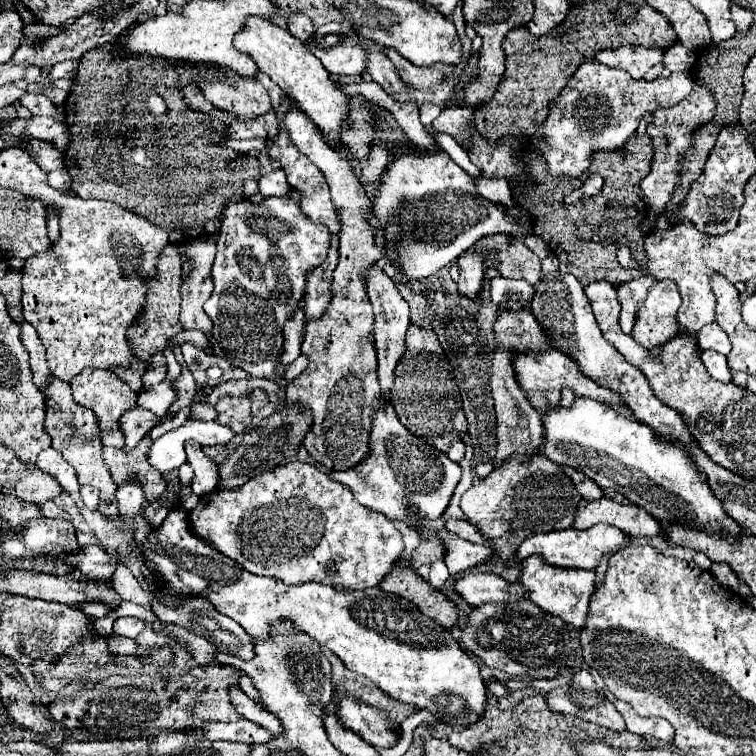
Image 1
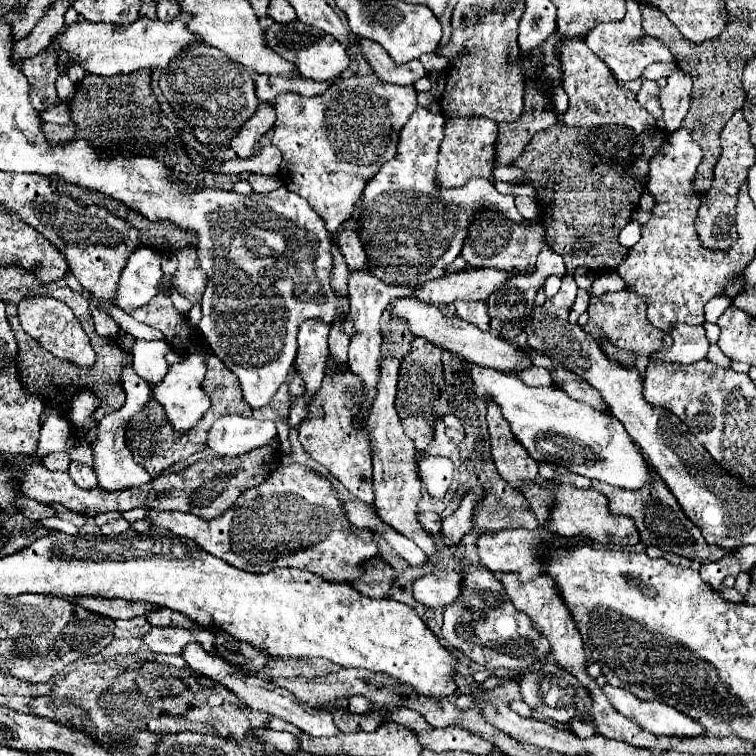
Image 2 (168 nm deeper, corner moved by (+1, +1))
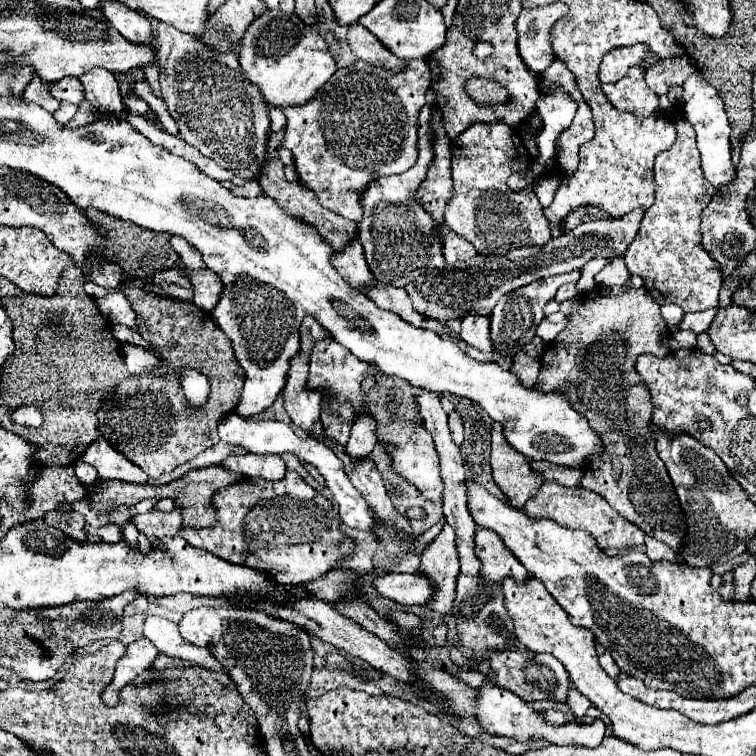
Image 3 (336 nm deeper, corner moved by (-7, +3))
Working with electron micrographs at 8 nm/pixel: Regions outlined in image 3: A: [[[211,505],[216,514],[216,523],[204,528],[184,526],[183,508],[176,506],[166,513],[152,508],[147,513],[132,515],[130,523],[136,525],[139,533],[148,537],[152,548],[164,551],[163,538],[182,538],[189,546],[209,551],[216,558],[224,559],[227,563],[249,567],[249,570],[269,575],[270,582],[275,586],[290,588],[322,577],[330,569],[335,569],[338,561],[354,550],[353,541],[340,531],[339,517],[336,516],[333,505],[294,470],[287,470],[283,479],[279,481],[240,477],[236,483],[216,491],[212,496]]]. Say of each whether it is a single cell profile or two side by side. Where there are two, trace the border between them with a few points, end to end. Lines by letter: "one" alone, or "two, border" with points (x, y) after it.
A: one

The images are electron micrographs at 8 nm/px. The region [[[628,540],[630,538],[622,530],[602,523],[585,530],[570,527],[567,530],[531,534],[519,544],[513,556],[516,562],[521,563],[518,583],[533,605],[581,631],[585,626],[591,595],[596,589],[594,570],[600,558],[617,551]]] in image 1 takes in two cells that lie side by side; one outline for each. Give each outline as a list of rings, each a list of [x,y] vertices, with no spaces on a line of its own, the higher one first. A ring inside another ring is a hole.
[[[600,523],[585,530],[570,527],[567,530],[531,534],[519,544],[513,558],[520,563],[526,558],[536,555],[542,559],[542,562],[548,563],[548,566],[576,570],[595,570],[601,557],[617,551],[628,540],[630,538],[625,536],[622,530],[615,529],[609,524]]]
[[[539,556],[526,558],[521,563],[521,575],[518,583],[527,593],[527,597],[533,605],[541,610],[561,618],[562,622],[570,624],[580,631],[585,626],[587,611],[591,601],[591,595],[595,592],[596,572],[594,570],[576,570],[548,566],[542,562]]]

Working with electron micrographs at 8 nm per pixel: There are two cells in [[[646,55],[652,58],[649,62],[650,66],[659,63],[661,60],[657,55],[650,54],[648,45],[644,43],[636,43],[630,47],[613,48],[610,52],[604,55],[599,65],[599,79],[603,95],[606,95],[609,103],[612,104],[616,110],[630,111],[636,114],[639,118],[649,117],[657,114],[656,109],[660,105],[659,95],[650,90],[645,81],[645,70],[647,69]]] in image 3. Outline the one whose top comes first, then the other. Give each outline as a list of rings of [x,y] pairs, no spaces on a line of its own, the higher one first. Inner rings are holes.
[[[636,43],[630,47],[613,48],[604,55],[599,65],[599,79],[601,84],[616,83],[622,79],[630,67],[637,64],[644,64],[646,55],[652,58],[649,62],[650,66],[659,63],[661,60],[657,55],[650,54],[648,45],[644,43]]]
[[[644,64],[630,67],[628,73],[616,83],[601,84],[603,95],[616,110],[630,111],[639,118],[657,114],[659,95],[650,90],[645,81]]]

